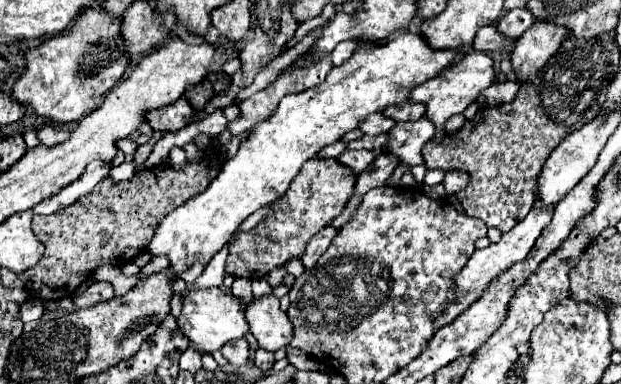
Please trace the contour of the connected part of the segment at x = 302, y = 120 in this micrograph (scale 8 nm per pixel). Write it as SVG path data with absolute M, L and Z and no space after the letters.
M403 32L395 40L389 40L381 46L371 46L371 48L357 48L355 54L345 60L341 66L331 68L327 74L325 82L319 86L313 86L309 90L303 90L299 94L287 94L281 98L275 114L259 124L255 124L249 130L249 138L241 140L239 152L235 158L227 160L221 168L219 174L213 178L213 182L207 186L205 192L199 196L187 200L183 206L175 208L163 222L159 224L153 240L149 242L149 252L153 256L165 254L171 260L171 268L179 278L183 278L187 284L193 284L197 276L205 270L209 260L223 248L223 244L233 236L237 226L251 216L255 210L261 206L273 202L275 198L283 196L291 184L291 180L299 174L301 166L315 158L321 148L327 144L333 144L343 138L349 130L355 130L361 126L361 122L373 114L381 112L387 106L395 102L407 102L413 86L419 86L421 82L431 80L433 76L439 74L441 68L451 64L457 58L457 50L433 50L427 42L427 38L419 32Z

